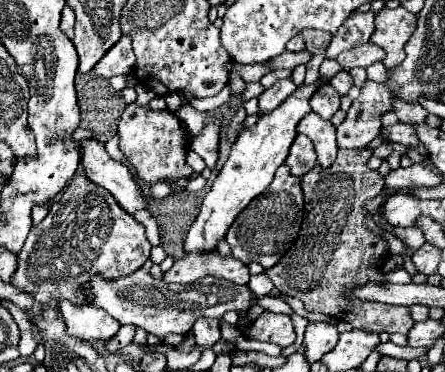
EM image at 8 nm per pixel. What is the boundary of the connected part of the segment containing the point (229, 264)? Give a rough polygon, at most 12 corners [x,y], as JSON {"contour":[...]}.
{"contour":[[216,250],[190,252],[164,282],[192,284],[204,276],[248,284],[250,270]]}

